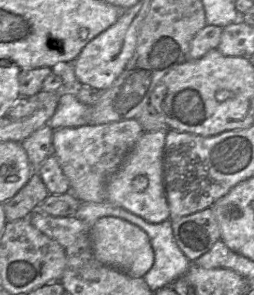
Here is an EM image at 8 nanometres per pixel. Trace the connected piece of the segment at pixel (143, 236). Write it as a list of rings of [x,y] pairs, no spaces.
[[[103,217],[91,227],[95,258],[102,264],[132,277],[143,277],[154,263],[154,251],[148,235],[138,226],[118,217]]]

